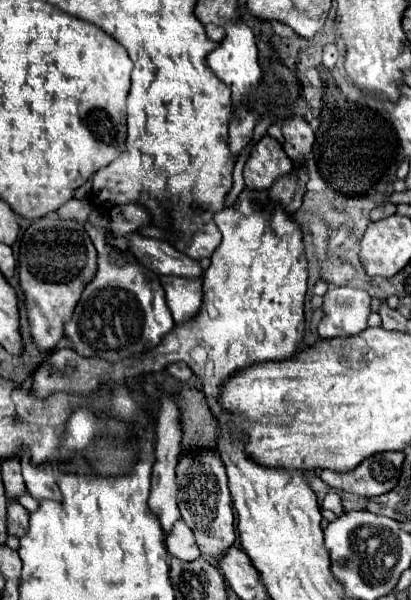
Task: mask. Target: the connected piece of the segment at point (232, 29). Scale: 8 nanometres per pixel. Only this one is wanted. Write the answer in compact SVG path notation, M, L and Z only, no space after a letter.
M234 22L234 24L226 26L226 38L220 42L220 48L216 48L208 56L208 66L216 72L216 76L220 76L220 80L224 80L226 86L230 86L232 102L242 104L246 100L246 92L252 86L256 86L262 78L262 70L258 66L258 50L256 50L254 34L246 26L246 22Z

